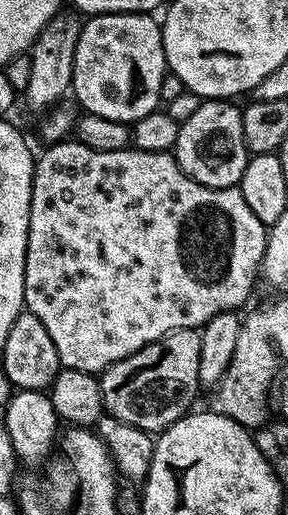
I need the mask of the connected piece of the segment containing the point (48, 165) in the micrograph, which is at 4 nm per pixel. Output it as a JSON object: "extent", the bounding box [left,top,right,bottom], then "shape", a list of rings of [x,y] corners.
{"extent":[24,140,267,376],"shape":[[[62,140],[46,145],[45,151],[39,154],[33,167],[33,191],[31,192],[31,208],[29,209],[29,235],[27,236],[27,248],[25,249],[25,305],[24,309],[28,313],[39,316],[39,320],[43,320],[43,328],[47,328],[51,340],[55,340],[55,352],[59,352],[59,360],[62,367],[67,370],[82,370],[88,374],[97,376],[102,370],[106,370],[111,364],[115,364],[119,360],[123,360],[127,356],[131,356],[135,352],[139,352],[139,348],[143,348],[147,344],[151,344],[155,340],[159,340],[164,334],[169,334],[173,330],[197,330],[205,325],[207,320],[211,320],[211,316],[215,316],[224,310],[236,311],[237,306],[241,306],[249,298],[249,293],[253,290],[253,281],[256,283],[259,278],[261,269],[261,261],[263,260],[263,252],[265,251],[265,236],[267,227],[261,223],[259,216],[255,216],[255,212],[251,212],[251,208],[247,208],[247,200],[243,200],[240,189],[237,186],[228,186],[227,188],[211,188],[199,184],[191,176],[187,176],[185,171],[181,169],[176,157],[169,152],[147,152],[136,148],[126,148],[121,151],[95,151],[89,148],[87,144],[78,140]]]}

